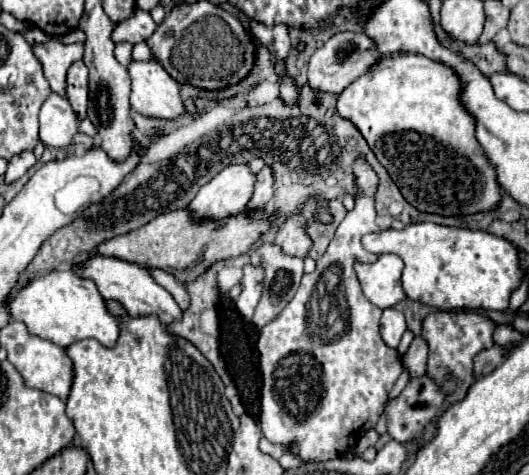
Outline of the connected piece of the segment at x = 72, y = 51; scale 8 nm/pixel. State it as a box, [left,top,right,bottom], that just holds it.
[34,39,84,97]

